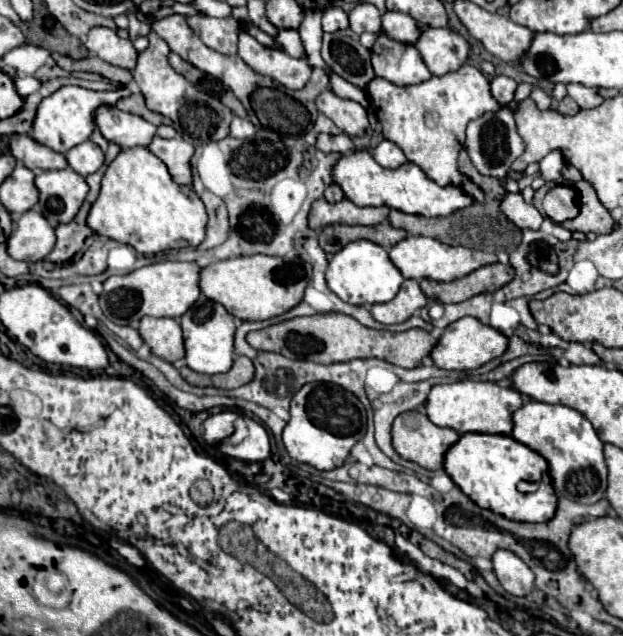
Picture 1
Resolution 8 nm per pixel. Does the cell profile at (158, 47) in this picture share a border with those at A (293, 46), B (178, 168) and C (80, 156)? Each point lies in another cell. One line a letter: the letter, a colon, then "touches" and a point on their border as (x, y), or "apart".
A: apart
B: touches (186, 139)
C: apart

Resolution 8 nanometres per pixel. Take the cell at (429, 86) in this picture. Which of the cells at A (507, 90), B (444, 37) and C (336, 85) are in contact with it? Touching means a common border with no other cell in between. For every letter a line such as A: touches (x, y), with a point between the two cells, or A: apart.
A: touches (492, 95)
B: touches (449, 71)
C: touches (369, 97)

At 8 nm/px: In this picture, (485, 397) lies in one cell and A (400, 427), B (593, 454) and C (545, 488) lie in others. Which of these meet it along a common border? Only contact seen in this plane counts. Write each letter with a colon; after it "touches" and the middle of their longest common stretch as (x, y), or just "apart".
A: touches (439, 425)
B: touches (513, 413)
C: touches (486, 433)

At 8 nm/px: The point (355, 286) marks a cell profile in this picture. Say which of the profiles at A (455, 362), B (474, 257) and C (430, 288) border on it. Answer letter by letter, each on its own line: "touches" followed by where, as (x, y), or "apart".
A: apart
B: touches (395, 265)
C: apart

